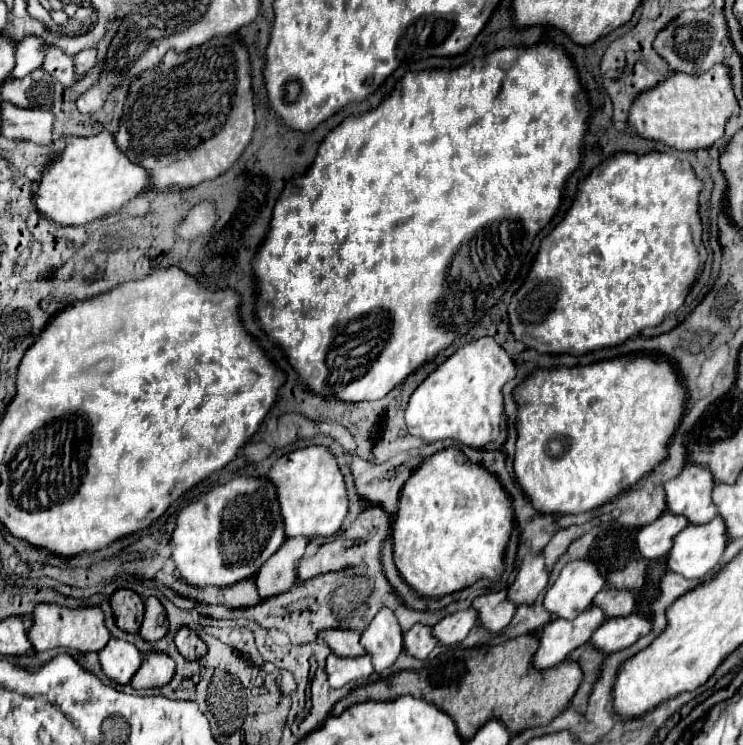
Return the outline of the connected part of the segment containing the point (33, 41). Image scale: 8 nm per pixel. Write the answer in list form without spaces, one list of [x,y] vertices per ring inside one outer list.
[[[27,35],[21,41],[15,43],[15,67],[11,71],[11,77],[25,77],[31,71],[39,69],[43,65],[43,49],[45,41],[35,35]]]

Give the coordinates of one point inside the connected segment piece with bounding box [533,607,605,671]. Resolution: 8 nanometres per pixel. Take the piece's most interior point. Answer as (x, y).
(558, 638)

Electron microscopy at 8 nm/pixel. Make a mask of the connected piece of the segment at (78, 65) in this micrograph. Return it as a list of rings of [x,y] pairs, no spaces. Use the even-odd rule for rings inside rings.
[[[83,49],[73,57],[73,61],[75,61],[75,73],[81,79],[97,63],[97,51],[95,49]]]

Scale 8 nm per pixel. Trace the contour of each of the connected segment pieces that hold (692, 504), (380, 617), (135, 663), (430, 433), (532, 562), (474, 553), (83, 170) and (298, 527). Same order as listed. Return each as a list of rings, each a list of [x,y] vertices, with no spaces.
[[[685,465],[675,479],[665,483],[667,511],[683,515],[691,525],[709,523],[717,517],[715,503],[711,499],[713,485],[715,483],[707,467]]]
[[[381,609],[371,625],[361,635],[363,647],[373,657],[373,667],[377,673],[389,669],[397,657],[403,653],[403,631],[395,615],[387,609]]]
[[[111,639],[101,651],[99,651],[103,673],[113,679],[119,685],[127,685],[131,677],[139,671],[143,655],[133,643]]]
[[[493,337],[463,345],[413,391],[405,409],[407,431],[427,443],[455,439],[473,449],[485,447],[499,435],[503,415],[501,387],[513,377],[513,359]]]
[[[543,551],[529,553],[521,563],[515,583],[509,587],[509,599],[515,601],[517,605],[533,603],[537,595],[547,587],[547,583],[549,583],[549,569],[545,567]]]
[[[441,449],[427,457],[403,485],[399,511],[391,523],[393,561],[415,593],[441,599],[483,577],[499,577],[513,527],[511,499],[495,475],[467,461],[459,449]]]
[[[101,131],[97,135],[91,137],[67,137],[67,145],[63,149],[63,153],[49,163],[47,171],[37,179],[37,187],[33,193],[35,199],[35,207],[41,215],[45,215],[47,219],[59,223],[59,225],[85,225],[91,223],[95,219],[105,217],[107,213],[127,205],[137,193],[145,191],[149,187],[151,179],[149,173],[143,171],[143,167],[131,163],[123,151],[119,151],[119,147],[115,147],[115,139],[111,133]]]
[[[303,447],[279,457],[267,473],[267,479],[277,489],[281,517],[287,537],[329,537],[339,531],[347,515],[347,491],[335,457],[327,447]]]

